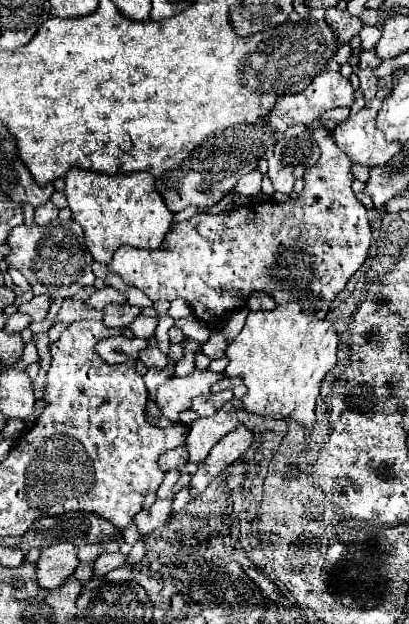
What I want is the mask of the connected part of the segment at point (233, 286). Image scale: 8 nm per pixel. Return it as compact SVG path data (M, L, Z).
M318 128L318 130L314 130L314 138L318 138L318 144L320 144L320 160L318 160L312 168L308 168L308 172L306 172L306 186L304 186L304 192L302 192L298 198L294 198L294 200L290 200L290 202L280 202L280 204L278 204L278 202L272 202L272 200L266 200L266 202L258 202L258 200L256 200L256 202L242 204L242 206L238 206L238 208L234 208L234 210L230 210L230 212L222 212L222 214L198 214L198 216L194 216L194 218L190 218L190 220L186 220L186 222L176 222L176 224L172 224L170 232L166 234L166 238L164 238L164 242L162 242L164 248L140 250L140 248L132 248L132 246L122 246L122 248L114 254L112 262L108 264L108 270L110 270L112 274L120 276L126 284L136 286L138 290L142 290L152 302L156 302L156 300L186 298L188 304L192 306L196 318L200 318L200 320L204 320L204 322L208 322L208 324L220 322L222 318L226 318L228 312L234 312L236 308L240 308L240 306L244 304L244 300L248 300L248 296L250 296L254 290L264 290L264 292L272 294L274 300L276 300L276 304L284 304L284 302L288 302L288 300L296 300L296 298L300 298L300 294L314 296L314 298L318 298L318 304L314 306L316 312L328 310L328 306L330 306L330 302L336 298L336 294L338 294L340 290L344 290L348 278L350 278L350 276L362 266L362 262L366 260L372 236L370 236L370 224L368 224L366 208L362 206L362 202L360 202L360 200L354 196L354 192L352 192L352 182L354 182L352 162L348 160L348 156L346 156L344 152L340 152L340 148L336 146L336 142L334 142L330 130Z

